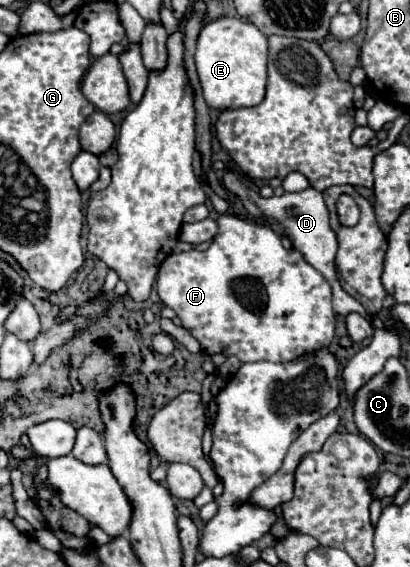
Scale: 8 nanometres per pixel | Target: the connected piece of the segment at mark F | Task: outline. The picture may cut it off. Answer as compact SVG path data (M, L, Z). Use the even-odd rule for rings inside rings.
M222 214L218 218L218 234L208 250L170 254L160 266L156 290L160 300L176 312L182 326L200 342L200 350L208 356L236 356L240 362L290 362L328 348L334 336L336 314L332 310L332 292L322 274L296 248L286 250L270 226L250 224L236 216Z

